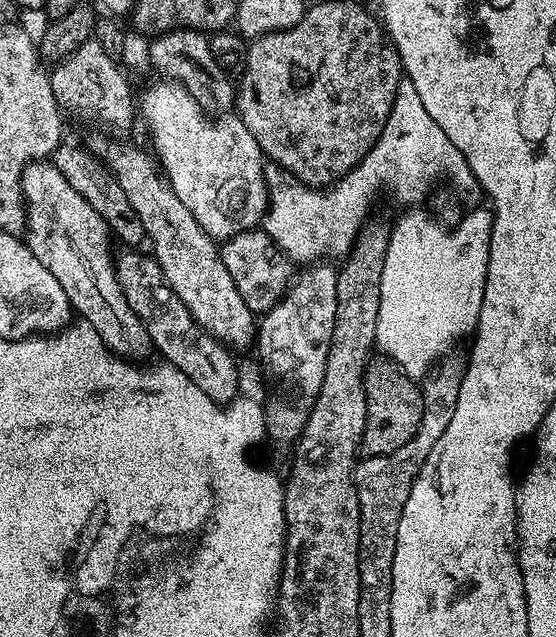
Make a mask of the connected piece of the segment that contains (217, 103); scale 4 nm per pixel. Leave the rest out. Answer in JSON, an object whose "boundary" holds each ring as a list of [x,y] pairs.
{"boundary":[[[173,28],[170,32],[158,33],[150,41],[150,67],[159,71],[160,77],[178,81],[204,110],[227,110],[236,103],[237,88],[232,77],[215,60],[215,53],[209,46],[207,36],[194,28]]]}

